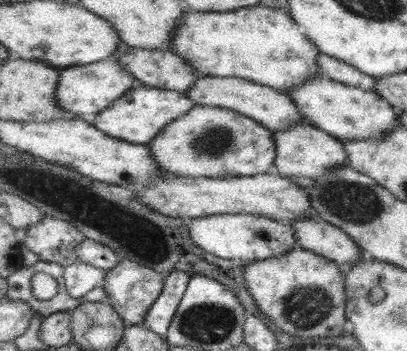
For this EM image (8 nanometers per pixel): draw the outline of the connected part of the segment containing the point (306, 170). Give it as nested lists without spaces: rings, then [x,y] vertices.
[[[308,122],[291,125],[290,129],[275,133],[277,142],[276,166],[284,176],[302,176],[315,179],[324,176],[334,168],[349,165],[349,154],[346,153],[342,140]]]

